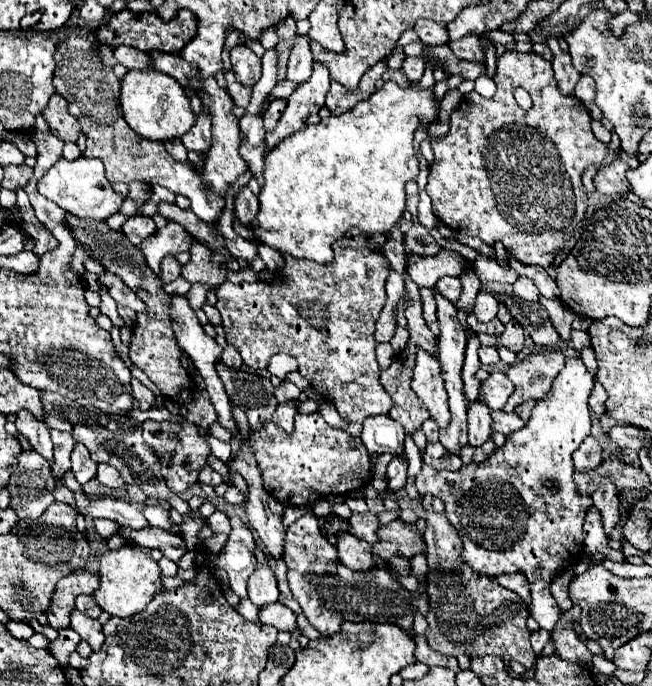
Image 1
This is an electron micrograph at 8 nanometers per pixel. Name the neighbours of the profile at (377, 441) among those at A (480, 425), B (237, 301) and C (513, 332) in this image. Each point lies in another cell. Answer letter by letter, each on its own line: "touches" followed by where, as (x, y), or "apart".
A: apart
B: touches (373, 414)
C: apart

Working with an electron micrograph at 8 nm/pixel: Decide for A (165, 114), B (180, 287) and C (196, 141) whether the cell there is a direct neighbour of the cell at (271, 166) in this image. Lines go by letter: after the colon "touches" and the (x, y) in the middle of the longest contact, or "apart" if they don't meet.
A: apart
B: apart
C: apart

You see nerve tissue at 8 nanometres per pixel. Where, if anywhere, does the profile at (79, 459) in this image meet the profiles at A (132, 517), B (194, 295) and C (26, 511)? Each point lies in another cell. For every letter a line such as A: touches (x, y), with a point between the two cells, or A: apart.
A: touches (75, 478)
B: apart
C: apart

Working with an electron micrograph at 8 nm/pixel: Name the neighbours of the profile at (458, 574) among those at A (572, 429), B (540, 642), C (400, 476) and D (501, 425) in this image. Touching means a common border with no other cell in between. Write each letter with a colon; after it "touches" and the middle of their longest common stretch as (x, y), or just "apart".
A: touches (462, 548)
B: touches (531, 645)
C: apart
D: apart

